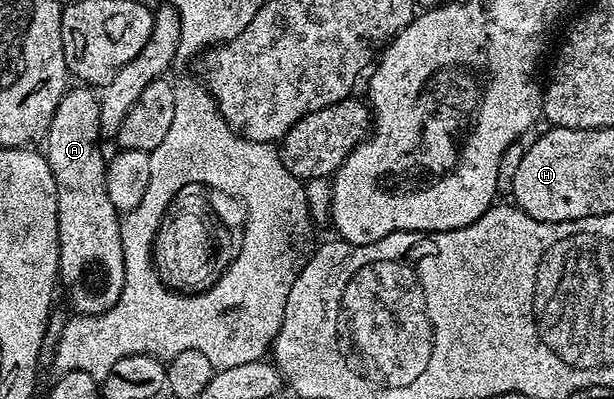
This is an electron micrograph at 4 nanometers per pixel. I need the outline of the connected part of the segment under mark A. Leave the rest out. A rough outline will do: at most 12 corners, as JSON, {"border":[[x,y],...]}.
{"border":[[61,97],[45,136],[59,277],[75,315],[121,297],[120,212],[99,100]]}

